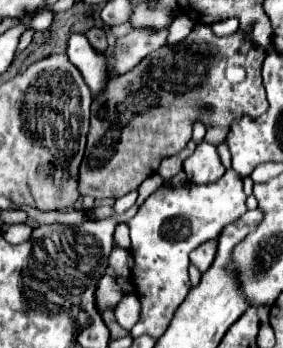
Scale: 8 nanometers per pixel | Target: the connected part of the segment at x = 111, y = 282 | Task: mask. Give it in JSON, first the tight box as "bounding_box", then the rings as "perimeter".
{"bounding_box":[96,274,124,314],"perimeter":[[[104,274],[98,282],[98,288],[96,288],[98,312],[104,314],[106,310],[114,310],[122,298],[124,298],[124,292],[122,292],[118,280],[110,274]]]}

